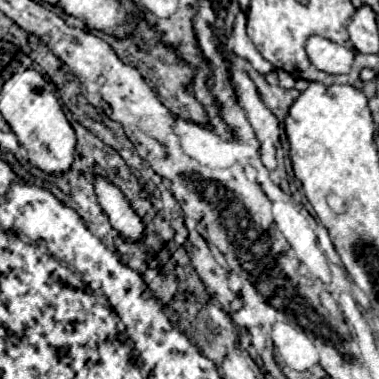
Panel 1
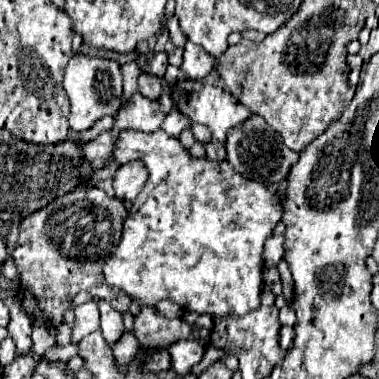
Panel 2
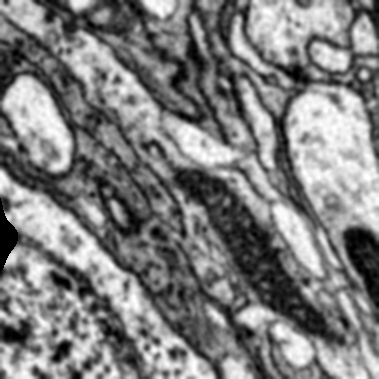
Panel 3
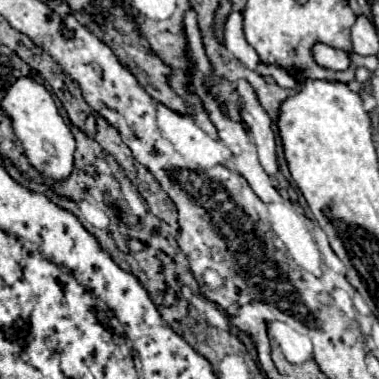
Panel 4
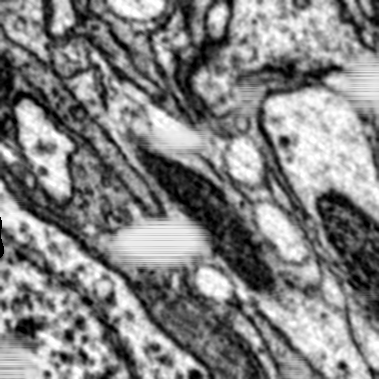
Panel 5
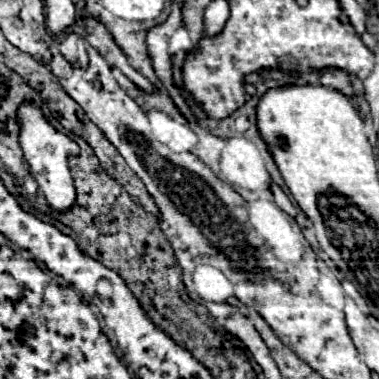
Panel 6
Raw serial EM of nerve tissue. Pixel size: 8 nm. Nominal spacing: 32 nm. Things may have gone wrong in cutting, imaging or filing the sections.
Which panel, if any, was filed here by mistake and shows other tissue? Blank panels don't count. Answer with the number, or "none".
2

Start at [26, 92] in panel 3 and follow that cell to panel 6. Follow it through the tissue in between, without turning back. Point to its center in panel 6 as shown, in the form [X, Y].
[47, 150]

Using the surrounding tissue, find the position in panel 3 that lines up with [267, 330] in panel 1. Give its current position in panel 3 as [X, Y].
[267, 330]

